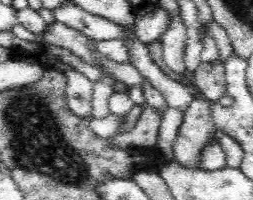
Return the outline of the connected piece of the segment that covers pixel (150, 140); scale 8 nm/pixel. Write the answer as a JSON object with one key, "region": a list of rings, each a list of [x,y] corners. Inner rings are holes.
{"region":[[[145,106],[132,129],[108,139],[111,147],[155,148],[161,121],[162,115],[158,110]]]}

